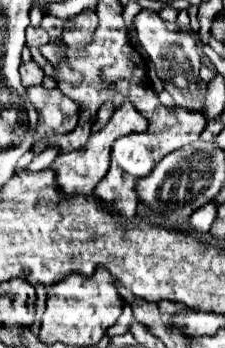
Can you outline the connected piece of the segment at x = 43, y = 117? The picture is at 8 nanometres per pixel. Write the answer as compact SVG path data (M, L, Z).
M30 87L28 99L38 111L38 137L52 133L68 133L78 123L78 103L66 97L60 89Z

